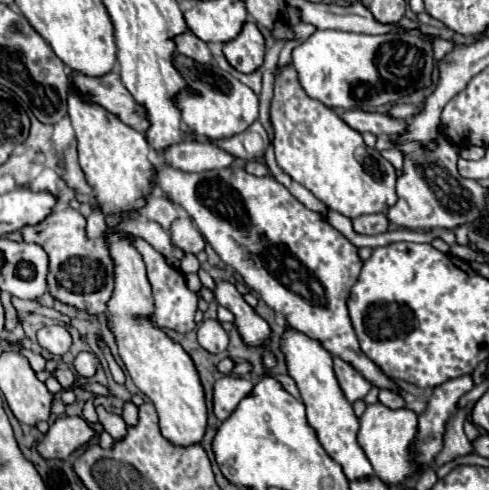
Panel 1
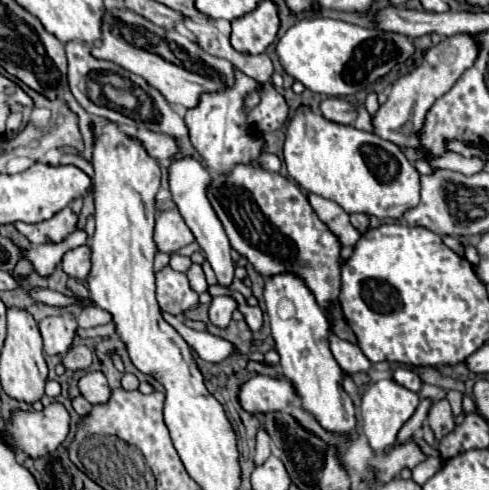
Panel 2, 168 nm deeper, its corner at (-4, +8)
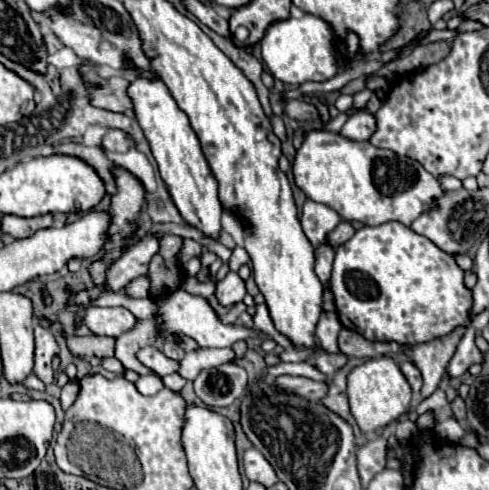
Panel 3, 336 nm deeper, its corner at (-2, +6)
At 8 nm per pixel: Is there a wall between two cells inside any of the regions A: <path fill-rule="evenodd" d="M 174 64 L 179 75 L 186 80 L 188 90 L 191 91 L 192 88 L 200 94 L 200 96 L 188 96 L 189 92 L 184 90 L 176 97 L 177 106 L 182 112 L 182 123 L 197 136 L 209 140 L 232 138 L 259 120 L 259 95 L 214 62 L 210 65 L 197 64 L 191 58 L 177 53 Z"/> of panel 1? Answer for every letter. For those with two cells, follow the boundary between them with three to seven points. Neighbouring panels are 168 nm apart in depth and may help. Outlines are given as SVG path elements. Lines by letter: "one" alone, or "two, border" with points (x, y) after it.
A: one

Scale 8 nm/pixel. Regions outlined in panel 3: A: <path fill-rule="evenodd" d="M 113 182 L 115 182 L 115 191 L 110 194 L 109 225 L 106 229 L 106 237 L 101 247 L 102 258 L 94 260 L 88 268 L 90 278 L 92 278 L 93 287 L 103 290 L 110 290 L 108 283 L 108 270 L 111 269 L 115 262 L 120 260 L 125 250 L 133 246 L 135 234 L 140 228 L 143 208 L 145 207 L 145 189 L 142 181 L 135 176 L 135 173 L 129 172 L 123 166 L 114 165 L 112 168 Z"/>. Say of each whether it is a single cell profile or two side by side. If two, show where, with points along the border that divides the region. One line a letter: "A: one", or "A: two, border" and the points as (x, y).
A: one

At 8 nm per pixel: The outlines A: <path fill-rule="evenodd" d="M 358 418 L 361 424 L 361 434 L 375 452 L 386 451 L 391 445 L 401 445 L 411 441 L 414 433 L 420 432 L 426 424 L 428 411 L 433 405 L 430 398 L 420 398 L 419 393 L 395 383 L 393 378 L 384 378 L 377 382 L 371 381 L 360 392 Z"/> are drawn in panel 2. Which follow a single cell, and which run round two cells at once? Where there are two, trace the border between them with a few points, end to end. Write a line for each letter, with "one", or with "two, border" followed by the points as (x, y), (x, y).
A: two, border (420, 398), (416, 409), (397, 432), (394, 444)

